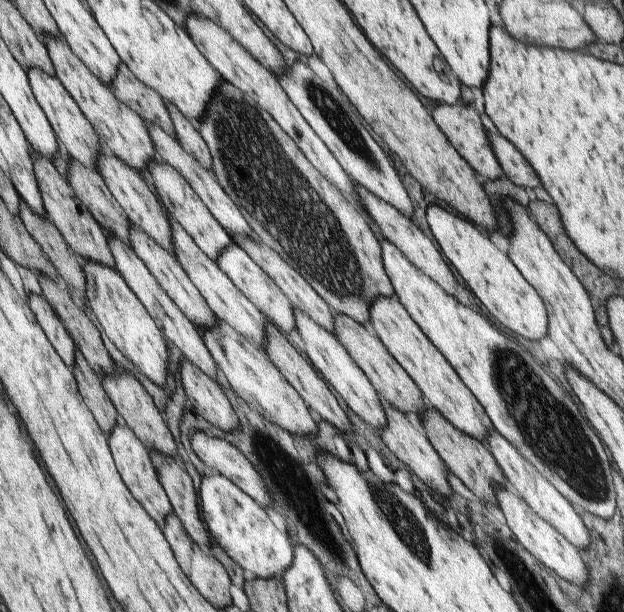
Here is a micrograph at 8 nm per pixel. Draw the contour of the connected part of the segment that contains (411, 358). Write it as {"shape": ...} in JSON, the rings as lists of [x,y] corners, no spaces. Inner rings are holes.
{"shape":[[[378,297],[370,306],[370,321],[378,337],[384,342],[386,349],[396,358],[398,364],[406,370],[421,388],[428,407],[438,410],[461,432],[474,436],[478,440],[486,439],[486,436],[494,430],[490,418],[486,415],[482,404],[476,396],[470,392],[448,360],[438,351],[438,348],[424,335],[418,324],[412,320],[406,308],[396,297]]]}

